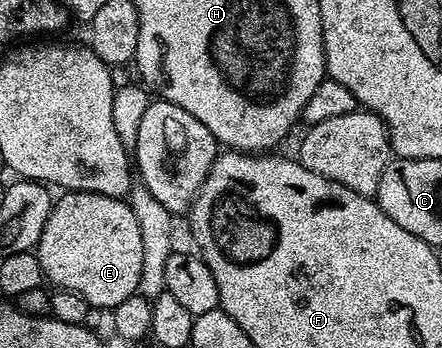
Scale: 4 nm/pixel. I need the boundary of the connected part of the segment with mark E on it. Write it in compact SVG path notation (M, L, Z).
M66 191L59 194L50 208L50 216L44 225L44 233L40 233L40 241L36 248L39 265L43 276L55 284L55 288L71 291L84 299L89 306L113 309L126 298L130 298L138 290L141 279L141 261L144 246L140 237L140 226L125 198L113 199L100 193L87 191Z

